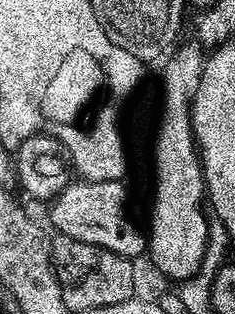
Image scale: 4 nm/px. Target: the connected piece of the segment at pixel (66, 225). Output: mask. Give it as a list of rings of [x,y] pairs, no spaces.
[[[71,180],[69,185],[54,198],[50,209],[50,221],[64,237],[80,239],[96,247],[104,247],[121,257],[138,259],[148,249],[148,237],[136,222],[130,218],[126,206],[126,189],[122,181]]]

